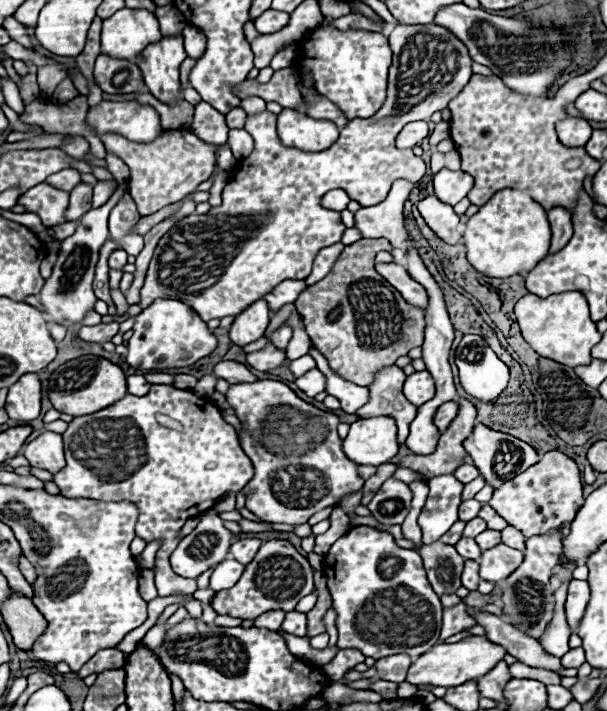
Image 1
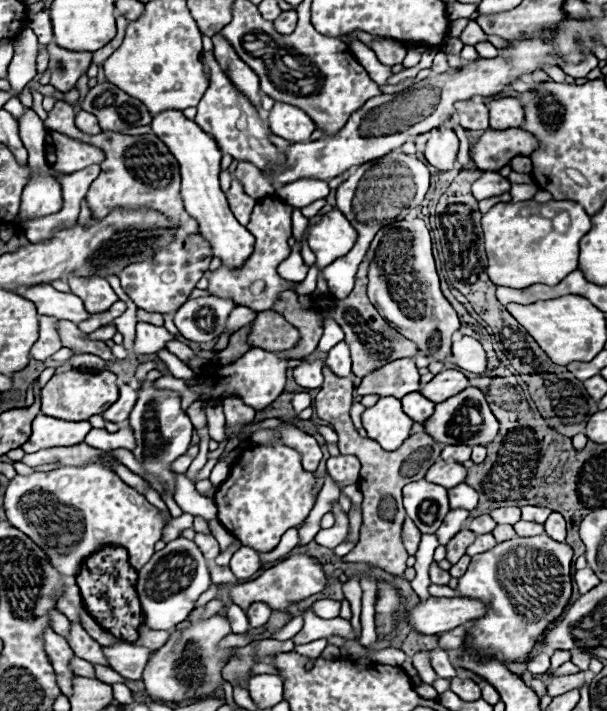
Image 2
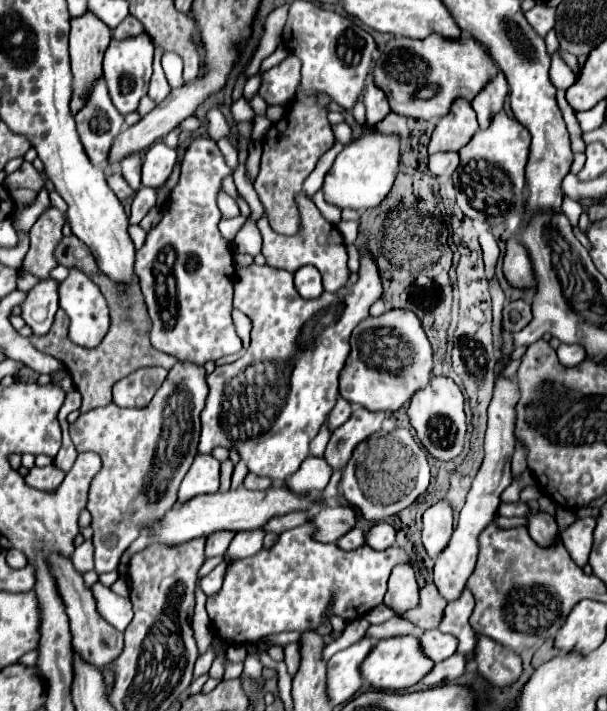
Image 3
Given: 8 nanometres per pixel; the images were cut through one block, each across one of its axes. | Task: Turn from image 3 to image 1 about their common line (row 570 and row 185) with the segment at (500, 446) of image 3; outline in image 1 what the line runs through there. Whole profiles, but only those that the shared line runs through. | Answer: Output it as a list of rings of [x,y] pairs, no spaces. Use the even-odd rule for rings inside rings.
[[[442,168],[436,176],[434,176],[434,192],[438,196],[438,200],[454,206],[458,204],[472,188],[474,178],[462,170],[446,170]]]

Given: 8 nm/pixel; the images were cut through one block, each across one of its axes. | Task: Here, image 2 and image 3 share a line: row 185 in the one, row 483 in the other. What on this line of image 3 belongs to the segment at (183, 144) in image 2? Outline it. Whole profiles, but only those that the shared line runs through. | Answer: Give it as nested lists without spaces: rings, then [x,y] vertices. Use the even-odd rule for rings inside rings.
[[[198,454],[194,458],[192,468],[184,476],[180,490],[178,490],[178,502],[188,502],[190,498],[198,494],[214,494],[220,486],[220,462],[212,456]]]

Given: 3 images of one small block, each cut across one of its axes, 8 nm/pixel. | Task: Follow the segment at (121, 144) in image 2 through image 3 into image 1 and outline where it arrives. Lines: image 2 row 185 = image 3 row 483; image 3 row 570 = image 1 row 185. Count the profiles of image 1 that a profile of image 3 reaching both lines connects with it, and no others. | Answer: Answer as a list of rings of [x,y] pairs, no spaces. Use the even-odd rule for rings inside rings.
[[[98,182],[94,186],[94,194],[92,194],[92,208],[98,208],[98,206],[106,204],[110,192],[112,192],[112,186],[108,182]]]

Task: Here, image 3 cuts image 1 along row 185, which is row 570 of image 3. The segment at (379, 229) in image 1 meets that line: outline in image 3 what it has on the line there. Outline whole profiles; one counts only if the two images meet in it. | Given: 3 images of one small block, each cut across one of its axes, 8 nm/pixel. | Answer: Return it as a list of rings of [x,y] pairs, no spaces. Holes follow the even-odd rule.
[[[406,564],[396,566],[388,580],[388,592],[384,596],[384,604],[392,608],[398,616],[402,616],[406,610],[418,606],[418,594],[420,588],[416,584],[414,570]]]

